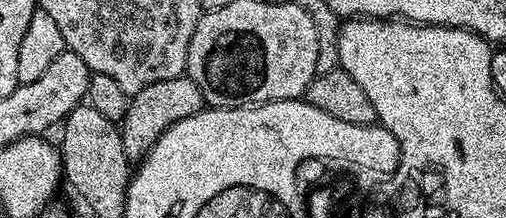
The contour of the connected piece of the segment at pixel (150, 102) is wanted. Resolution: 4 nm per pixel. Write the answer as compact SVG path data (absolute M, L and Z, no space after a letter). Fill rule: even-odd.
M187 76L174 80L158 80L158 84L146 84L142 92L131 95L128 111L120 126L122 144L126 148L129 163L139 164L154 148L154 144L178 120L194 116L205 109L206 103L198 84Z

